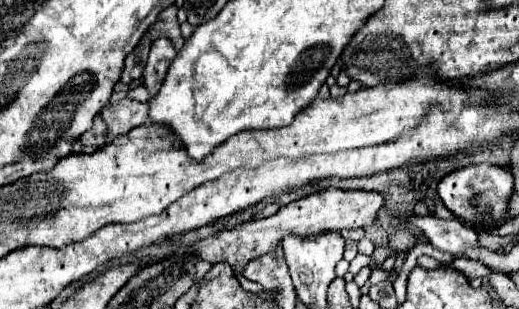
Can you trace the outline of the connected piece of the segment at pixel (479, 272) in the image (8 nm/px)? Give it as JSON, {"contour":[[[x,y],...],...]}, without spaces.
{"contour":[[[465,257],[457,258],[451,267],[462,272],[469,280],[477,277],[489,277],[493,272],[479,261],[474,261]]]}

